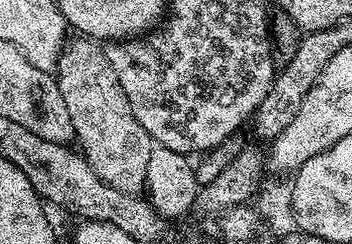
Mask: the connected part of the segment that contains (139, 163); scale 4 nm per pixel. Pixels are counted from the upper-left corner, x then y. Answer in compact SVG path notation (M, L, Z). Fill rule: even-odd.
M89 38L74 39L63 48L56 73L60 95L72 117L74 140L79 144L77 147L81 155L85 156L88 166L96 170L104 183L111 184L116 190L122 190L124 194L138 196L146 186L149 155L152 154L155 143L150 139L148 130L144 130L144 126L136 122L136 114L132 114L132 106L120 86L120 78L116 78L116 70L112 70L112 62L108 62L103 45Z

